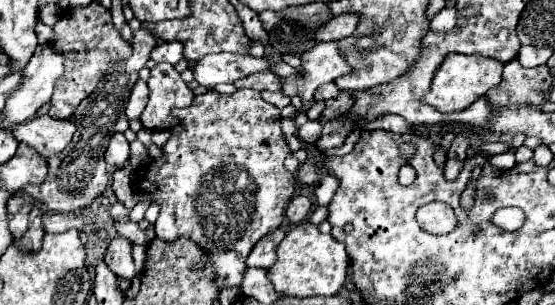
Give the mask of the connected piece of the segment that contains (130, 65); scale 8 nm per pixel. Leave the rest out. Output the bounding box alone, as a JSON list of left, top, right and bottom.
[23,28,157,212]

